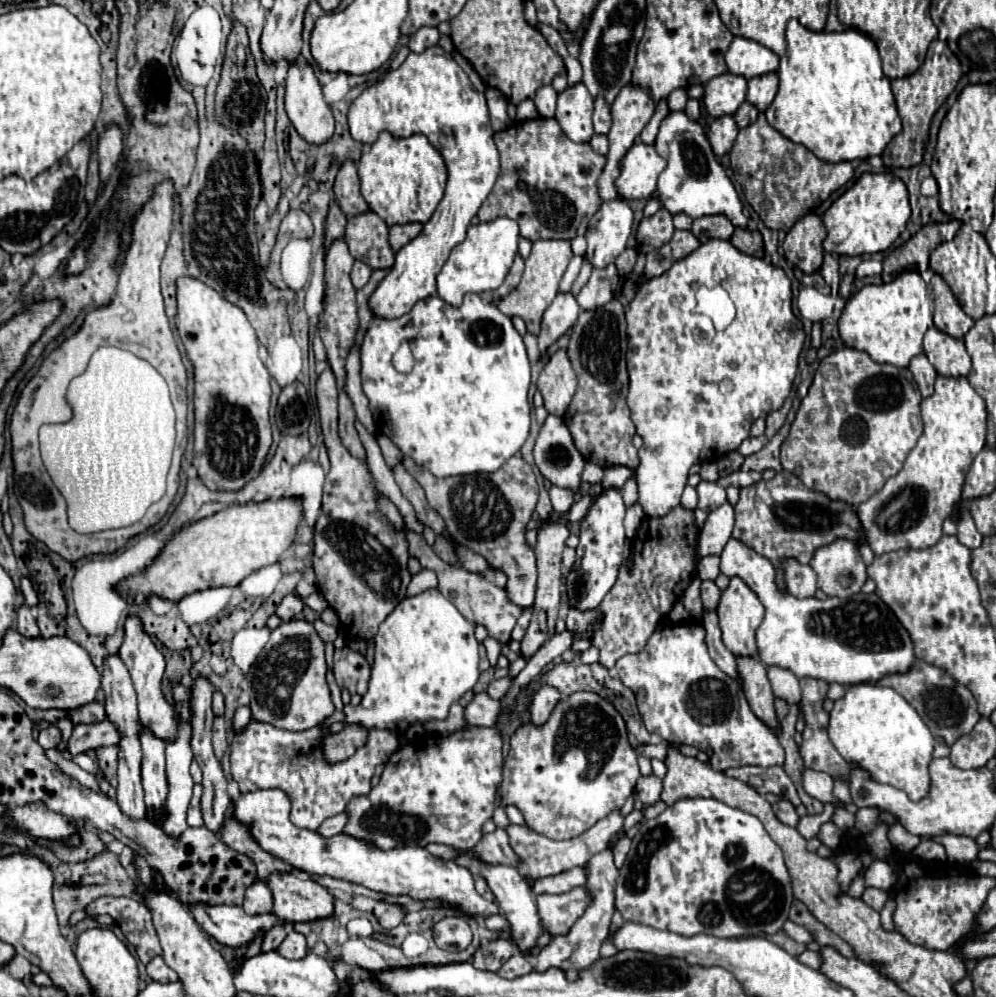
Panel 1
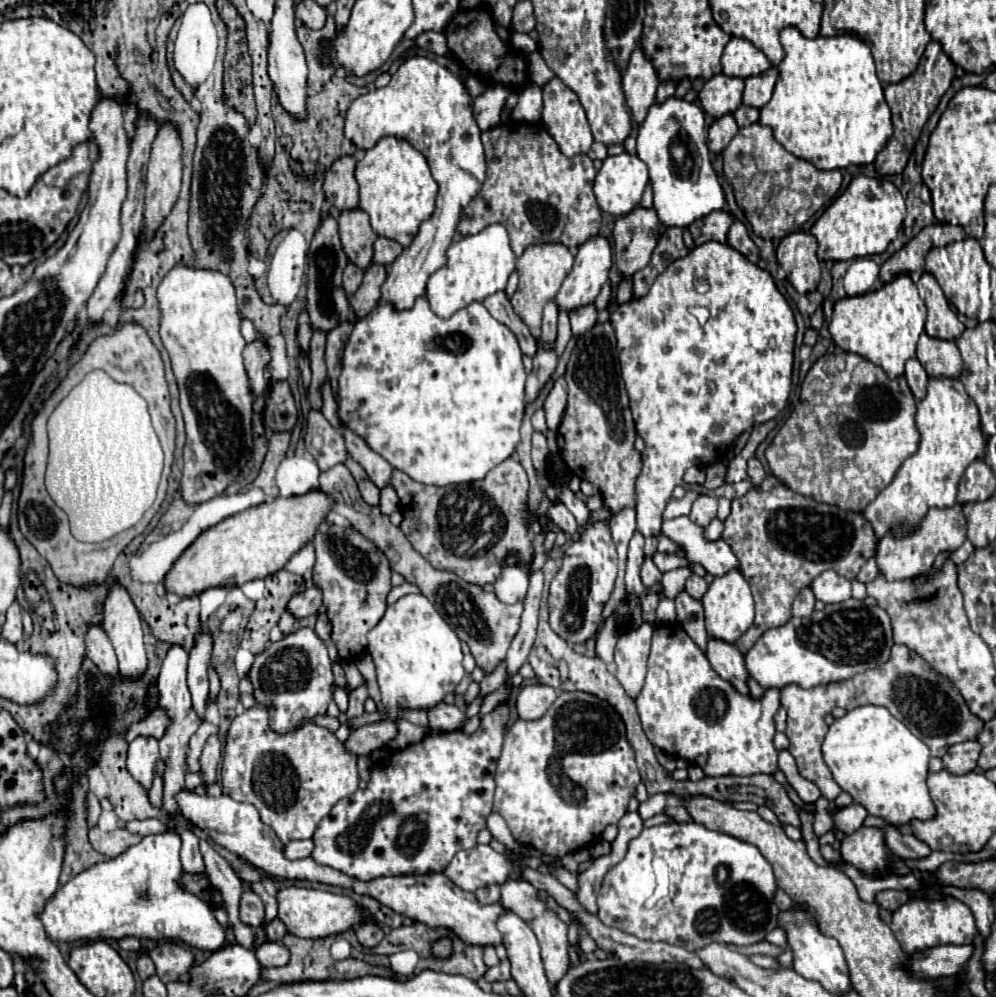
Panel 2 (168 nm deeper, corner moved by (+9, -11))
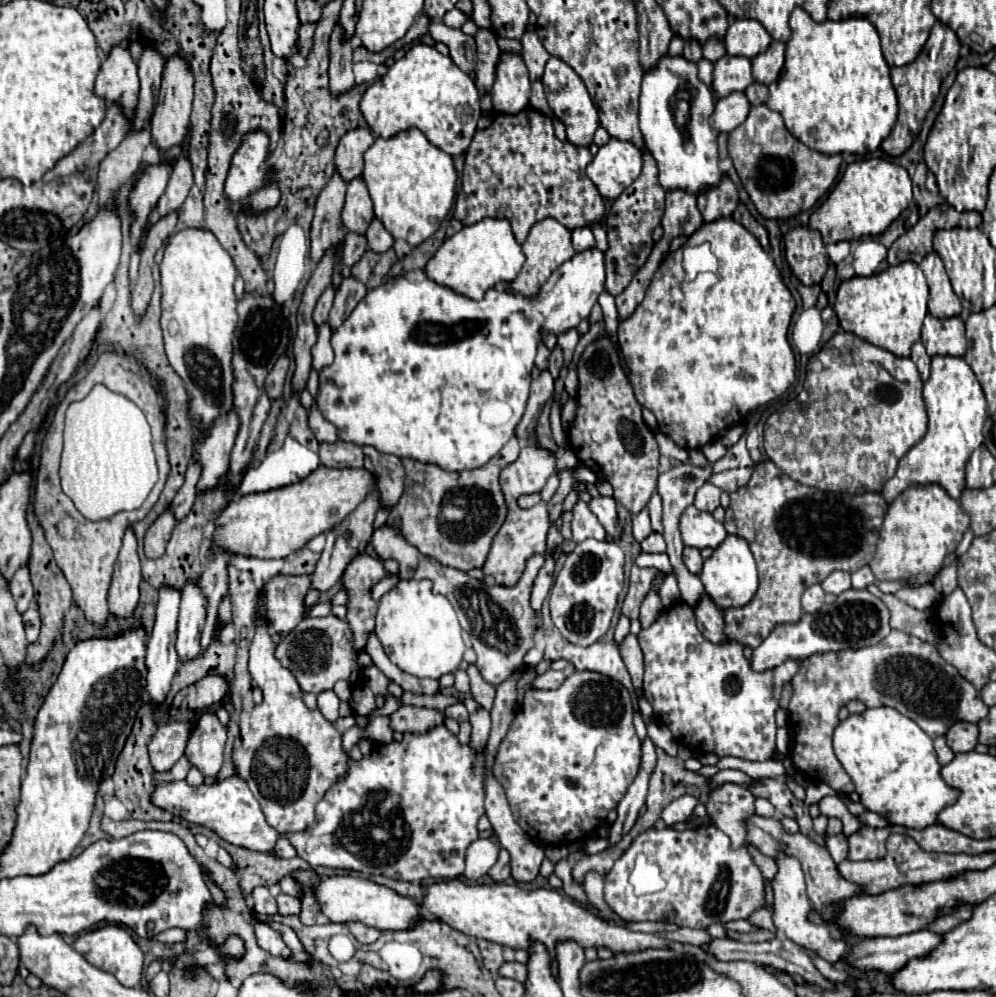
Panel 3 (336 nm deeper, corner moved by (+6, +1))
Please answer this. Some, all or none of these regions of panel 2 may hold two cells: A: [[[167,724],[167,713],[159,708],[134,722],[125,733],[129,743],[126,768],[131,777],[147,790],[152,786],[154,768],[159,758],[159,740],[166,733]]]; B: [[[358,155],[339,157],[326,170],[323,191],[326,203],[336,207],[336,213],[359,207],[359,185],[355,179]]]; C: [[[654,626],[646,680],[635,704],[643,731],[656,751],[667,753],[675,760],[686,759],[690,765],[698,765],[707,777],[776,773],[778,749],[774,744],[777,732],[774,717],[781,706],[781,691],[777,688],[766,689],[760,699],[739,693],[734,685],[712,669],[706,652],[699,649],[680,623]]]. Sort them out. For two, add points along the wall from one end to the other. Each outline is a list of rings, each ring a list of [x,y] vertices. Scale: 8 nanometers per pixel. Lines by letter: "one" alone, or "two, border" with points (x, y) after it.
A: two, border (159, 739), (149, 735), (139, 735), (129, 744)
B: one
C: one

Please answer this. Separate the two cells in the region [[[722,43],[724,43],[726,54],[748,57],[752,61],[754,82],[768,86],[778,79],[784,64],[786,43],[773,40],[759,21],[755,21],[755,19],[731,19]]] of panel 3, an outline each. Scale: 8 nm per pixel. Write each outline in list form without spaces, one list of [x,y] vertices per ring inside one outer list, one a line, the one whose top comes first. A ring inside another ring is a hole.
[[[731,19],[722,39],[726,54],[748,57],[749,60],[764,53],[774,40],[765,27],[755,19]]]
[[[774,40],[764,53],[750,60],[754,82],[768,86],[778,79],[784,64],[785,49],[786,43]]]

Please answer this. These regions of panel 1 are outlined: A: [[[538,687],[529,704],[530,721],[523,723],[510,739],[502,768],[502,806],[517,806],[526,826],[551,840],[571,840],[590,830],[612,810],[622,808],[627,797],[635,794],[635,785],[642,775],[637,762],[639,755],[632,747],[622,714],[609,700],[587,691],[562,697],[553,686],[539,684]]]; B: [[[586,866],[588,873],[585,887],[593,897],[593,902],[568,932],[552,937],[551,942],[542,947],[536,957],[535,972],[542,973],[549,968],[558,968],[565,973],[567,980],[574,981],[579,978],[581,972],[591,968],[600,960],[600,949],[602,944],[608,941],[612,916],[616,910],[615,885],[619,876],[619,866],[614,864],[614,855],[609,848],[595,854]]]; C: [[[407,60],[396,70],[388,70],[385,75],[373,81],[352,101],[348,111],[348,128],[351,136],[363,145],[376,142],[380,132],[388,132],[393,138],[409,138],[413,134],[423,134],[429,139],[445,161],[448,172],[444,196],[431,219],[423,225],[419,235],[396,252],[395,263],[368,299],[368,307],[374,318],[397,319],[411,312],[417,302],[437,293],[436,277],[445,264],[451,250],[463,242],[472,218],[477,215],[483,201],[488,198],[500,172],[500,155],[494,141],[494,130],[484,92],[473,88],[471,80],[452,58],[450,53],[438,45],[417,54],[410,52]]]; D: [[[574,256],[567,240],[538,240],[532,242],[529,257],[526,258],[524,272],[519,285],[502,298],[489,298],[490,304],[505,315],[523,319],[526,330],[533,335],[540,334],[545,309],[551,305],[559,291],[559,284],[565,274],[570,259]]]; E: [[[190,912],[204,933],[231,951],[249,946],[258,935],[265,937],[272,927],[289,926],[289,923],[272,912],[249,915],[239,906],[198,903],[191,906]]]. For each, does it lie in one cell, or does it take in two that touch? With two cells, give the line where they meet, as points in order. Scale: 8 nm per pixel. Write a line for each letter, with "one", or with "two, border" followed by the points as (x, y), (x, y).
A: two, border (561, 696), (542, 725), (537, 726), (528, 722)
B: one
C: one
D: one
E: one

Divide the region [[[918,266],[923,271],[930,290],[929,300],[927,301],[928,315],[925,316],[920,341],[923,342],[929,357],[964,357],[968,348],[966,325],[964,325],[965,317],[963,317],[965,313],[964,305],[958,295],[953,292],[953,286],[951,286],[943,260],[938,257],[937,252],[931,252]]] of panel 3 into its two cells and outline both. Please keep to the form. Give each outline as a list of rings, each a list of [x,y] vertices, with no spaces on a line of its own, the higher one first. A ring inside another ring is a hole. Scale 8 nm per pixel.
[[[931,252],[918,266],[923,271],[930,290],[927,301],[928,314],[937,319],[963,316],[965,313],[963,302],[953,292],[953,286],[951,286],[943,260],[938,257],[938,253]]]
[[[926,315],[922,326],[920,341],[923,342],[929,357],[964,357],[968,348],[965,317],[937,319]]]

